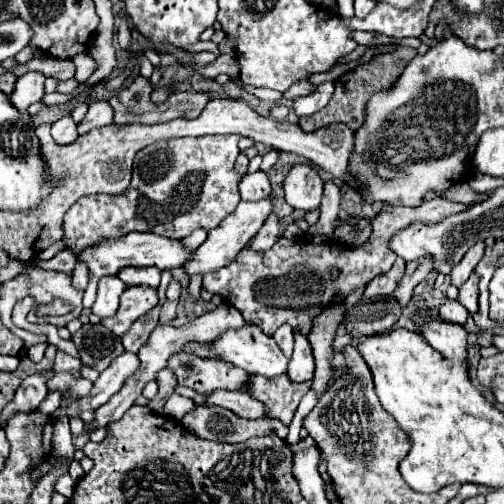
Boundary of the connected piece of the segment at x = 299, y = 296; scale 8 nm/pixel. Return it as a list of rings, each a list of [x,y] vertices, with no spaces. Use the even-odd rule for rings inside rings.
[[[433,199],[419,207],[393,207],[389,211],[381,211],[371,221],[373,233],[363,247],[349,247],[345,243],[335,241],[327,241],[323,245],[299,241],[297,247],[295,241],[285,237],[281,237],[267,251],[251,251],[251,247],[245,247],[231,265],[207,273],[203,277],[203,289],[221,295],[227,303],[237,307],[249,323],[259,325],[267,335],[273,335],[277,327],[283,323],[301,329],[301,333],[309,333],[311,319],[317,317],[323,307],[333,303],[337,295],[343,301],[359,299],[363,295],[365,285],[373,277],[391,269],[393,261],[397,259],[397,255],[389,249],[389,241],[391,235],[395,235],[395,231],[401,231],[403,227],[409,227],[415,221],[435,225],[447,215],[459,211],[465,211],[465,205],[447,199]],[[331,267],[339,267],[341,271],[337,281],[331,281]]]

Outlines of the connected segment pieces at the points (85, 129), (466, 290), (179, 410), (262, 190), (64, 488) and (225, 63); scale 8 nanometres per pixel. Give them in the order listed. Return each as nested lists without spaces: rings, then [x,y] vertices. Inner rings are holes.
[[[101,99],[101,101],[93,101],[89,105],[89,111],[85,115],[85,119],[79,123],[79,135],[89,133],[95,127],[103,127],[103,125],[111,125],[113,123],[113,111],[111,105]]]
[[[473,271],[471,277],[467,279],[467,283],[459,289],[457,301],[461,305],[465,305],[465,309],[473,315],[477,311],[477,297],[479,297],[479,275]]]
[[[173,393],[164,406],[164,415],[175,419],[175,421],[181,421],[193,409],[192,399]]]
[[[263,171],[247,173],[239,183],[239,193],[242,201],[260,201],[269,197],[271,191],[271,181],[269,181],[267,173],[263,173]]]
[[[63,475],[63,477],[55,483],[55,491],[59,491],[61,495],[65,495],[65,497],[71,499],[71,495],[73,495],[73,491],[75,491],[75,481],[73,481],[69,475]]]
[[[219,55],[213,63],[207,67],[195,67],[205,77],[217,77],[219,73],[227,73],[231,79],[239,77],[239,61],[231,55]]]

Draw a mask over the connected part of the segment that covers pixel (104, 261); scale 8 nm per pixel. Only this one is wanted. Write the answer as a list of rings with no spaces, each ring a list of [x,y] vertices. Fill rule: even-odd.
[[[129,233],[129,235],[123,235],[119,239],[103,239],[103,241],[95,243],[93,247],[83,249],[77,255],[77,263],[85,263],[87,269],[89,269],[89,287],[87,287],[85,297],[83,297],[83,307],[91,309],[91,305],[95,301],[97,281],[103,275],[117,275],[117,271],[121,267],[129,267],[129,265],[133,265],[133,267],[151,267],[151,265],[155,265],[161,271],[163,269],[175,269],[175,267],[181,267],[183,261],[189,255],[191,255],[191,251],[187,251],[181,245],[181,241],[161,237],[161,235],[151,235],[151,233]]]

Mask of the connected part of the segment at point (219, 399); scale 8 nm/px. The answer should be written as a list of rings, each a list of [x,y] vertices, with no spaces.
[[[213,391],[205,403],[215,403],[219,407],[225,407],[233,413],[239,413],[241,417],[263,417],[265,407],[257,399],[253,399],[247,391]]]

